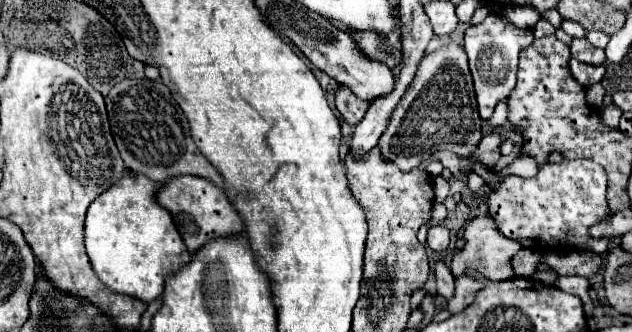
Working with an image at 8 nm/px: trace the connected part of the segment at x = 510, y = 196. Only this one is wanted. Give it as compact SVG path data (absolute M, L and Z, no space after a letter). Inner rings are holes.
M562 160L560 164L542 166L538 176L534 178L508 176L496 192L492 190L488 200L488 212L494 216L498 230L504 236L520 242L524 248L542 252L542 250L570 250L582 246L590 240L588 228L596 222L602 222L604 216L608 214L606 172L592 160Z

